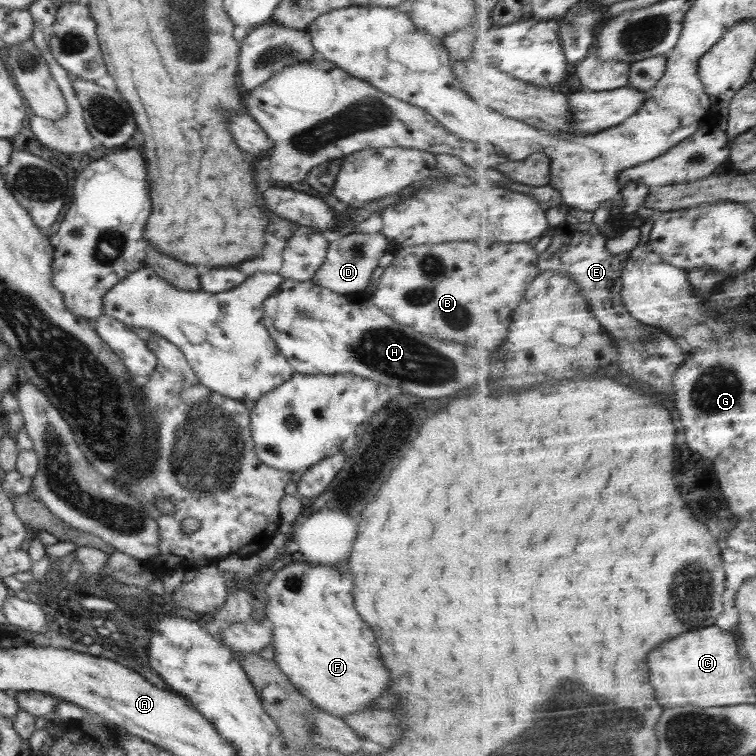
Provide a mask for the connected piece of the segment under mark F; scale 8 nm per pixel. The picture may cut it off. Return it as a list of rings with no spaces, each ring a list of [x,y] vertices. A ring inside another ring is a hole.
[[[296,562],[276,571],[272,581],[265,587],[268,596],[266,615],[272,621],[273,661],[300,694],[309,698],[316,708],[342,719],[348,714],[370,708],[376,698],[386,692],[390,682],[388,668],[376,650],[376,636],[354,608],[352,586],[354,584],[350,576],[340,574],[336,568],[318,568],[314,564]]]

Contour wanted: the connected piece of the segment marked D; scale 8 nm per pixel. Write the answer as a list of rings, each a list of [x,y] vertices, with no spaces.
[[[380,232],[346,234],[340,240],[329,242],[324,262],[318,267],[311,281],[342,295],[364,294],[374,269],[378,266],[382,256],[386,254],[386,250],[389,250],[389,242]]]

